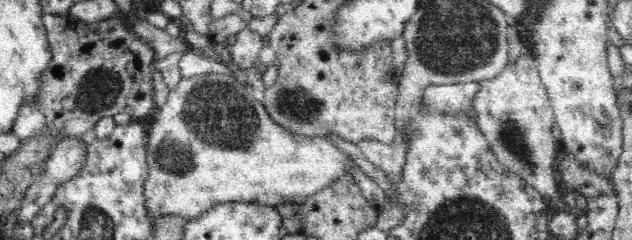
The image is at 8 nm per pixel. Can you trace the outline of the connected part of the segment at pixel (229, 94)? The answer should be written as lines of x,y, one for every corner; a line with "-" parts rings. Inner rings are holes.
227,72
226,74
203,74
193,78
182,78
174,89
169,91
166,102
161,107
161,111
155,114
153,125
148,131
147,159
149,174
144,182
144,200
149,217
154,220
161,216
178,216
185,220
199,218
201,214
217,206
228,202
259,203
261,205
277,206
278,204
303,204
307,198
326,189
345,173
349,173
347,168
352,164
348,154
341,152
331,141
326,138
306,138
296,136
282,128
277,122
269,117
265,110
265,105
256,100
251,95
252,89
247,87
245,81
237,79
235,75

